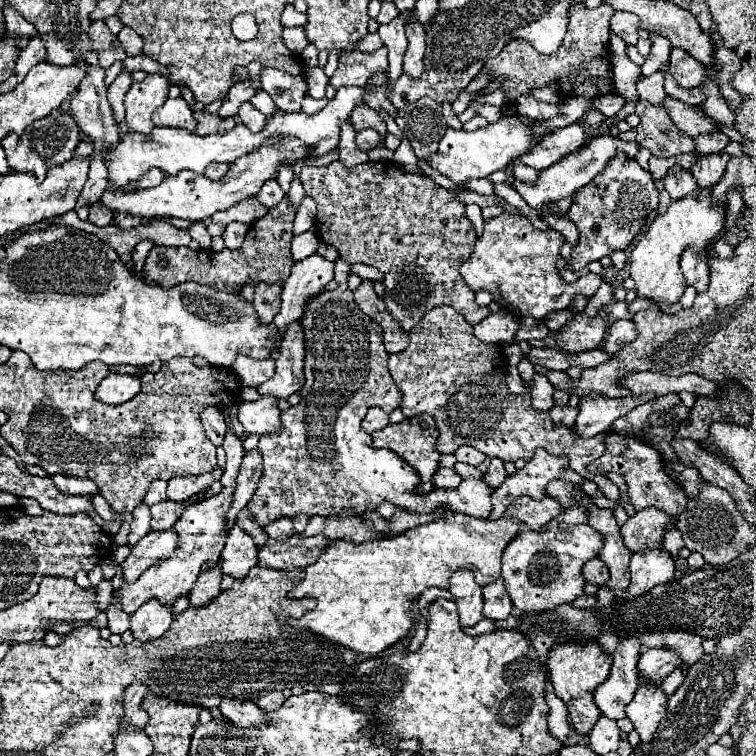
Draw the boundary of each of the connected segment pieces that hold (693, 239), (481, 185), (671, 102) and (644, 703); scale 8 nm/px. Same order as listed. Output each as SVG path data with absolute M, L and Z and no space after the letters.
M703 189L699 199L673 201L665 215L659 215L639 237L635 249L631 251L631 269L629 275L637 283L637 297L651 299L655 303L677 303L683 295L685 281L679 271L679 257L685 247L691 247L697 253L713 247L717 235L725 225L725 207L711 207L711 189Z
M485 177L485 179L475 179L475 181L469 181L467 183L467 189L475 191L475 193L487 193L487 195L493 195L493 183Z
M667 95L663 101L663 107L667 109L673 123L693 139L703 133L715 131L715 123L711 121L711 117L707 117L701 111L701 105L689 105L689 103L683 103L683 101Z
M641 683L633 701L625 707L625 713L631 719L641 741L649 743L661 717L667 713L667 697L659 687Z

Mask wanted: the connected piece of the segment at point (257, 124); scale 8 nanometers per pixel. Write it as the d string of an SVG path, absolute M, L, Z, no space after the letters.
M243 103L241 109L239 109L239 113L237 113L237 117L239 117L239 121L245 123L253 133L263 131L263 129L265 129L265 123L267 123L267 117L265 117L259 109L255 109L251 103Z

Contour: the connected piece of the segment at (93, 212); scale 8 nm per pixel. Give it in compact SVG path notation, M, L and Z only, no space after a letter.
M91 207L89 209L89 221L99 225L99 227L105 227L105 225L113 223L113 211L103 209L103 207Z

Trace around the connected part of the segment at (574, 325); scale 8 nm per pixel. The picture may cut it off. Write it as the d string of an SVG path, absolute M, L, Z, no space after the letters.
M585 313L575 315L559 333L559 347L569 353L583 353L589 349L597 349L605 335L603 317L587 317Z

